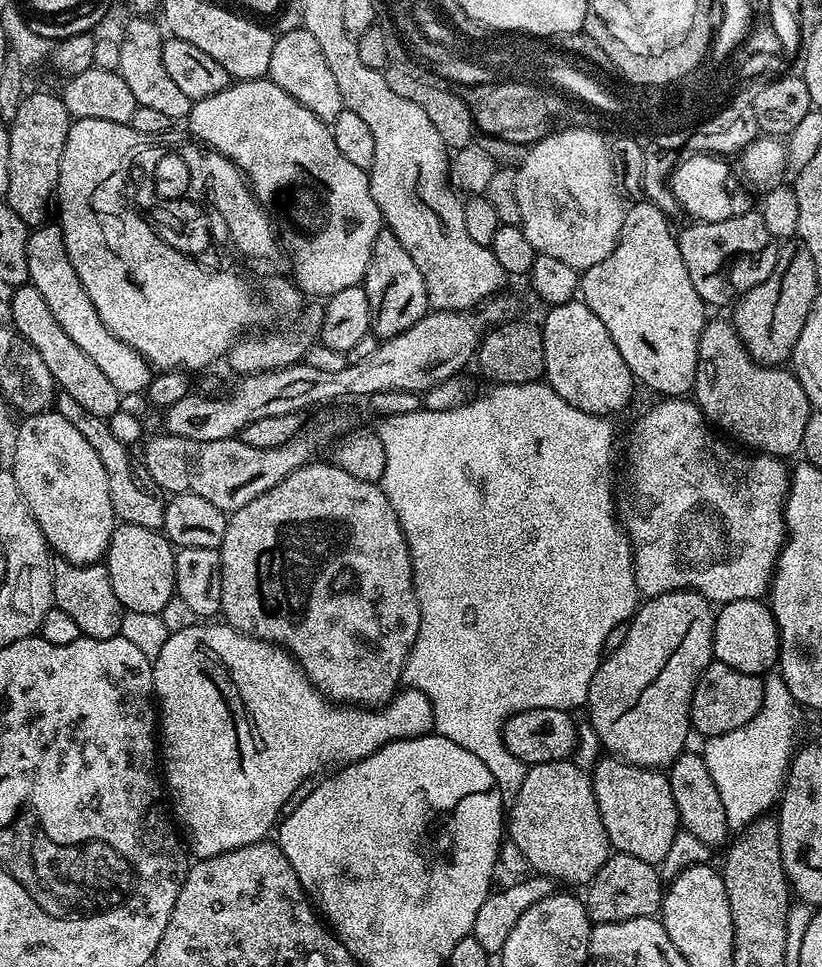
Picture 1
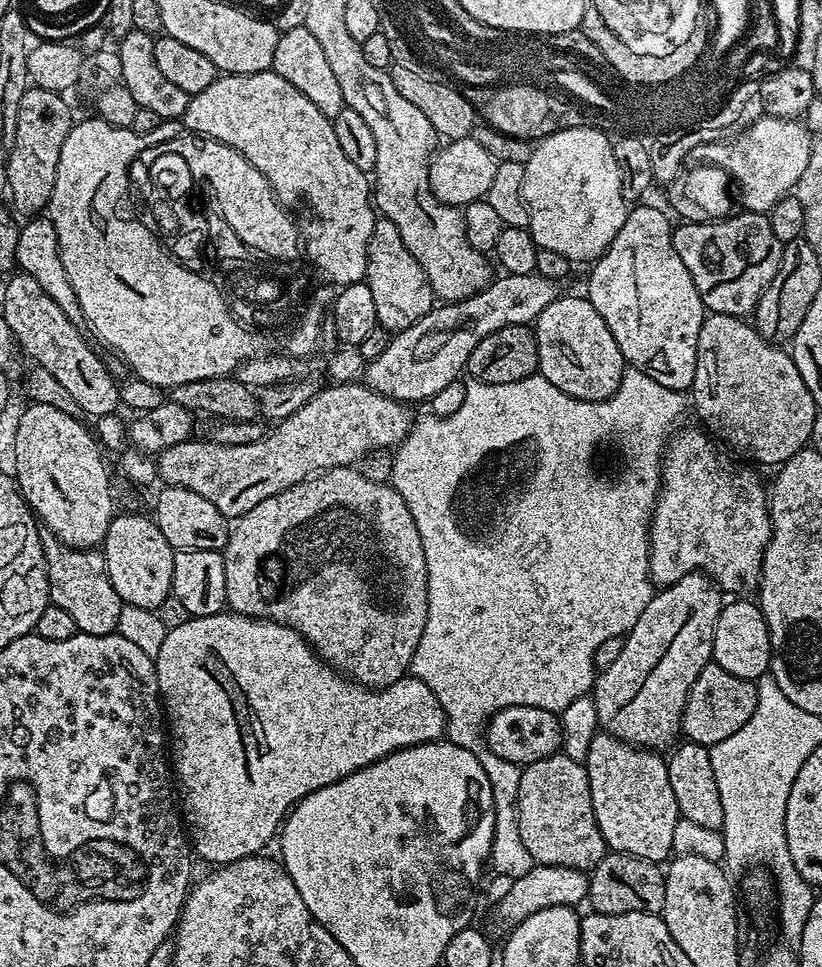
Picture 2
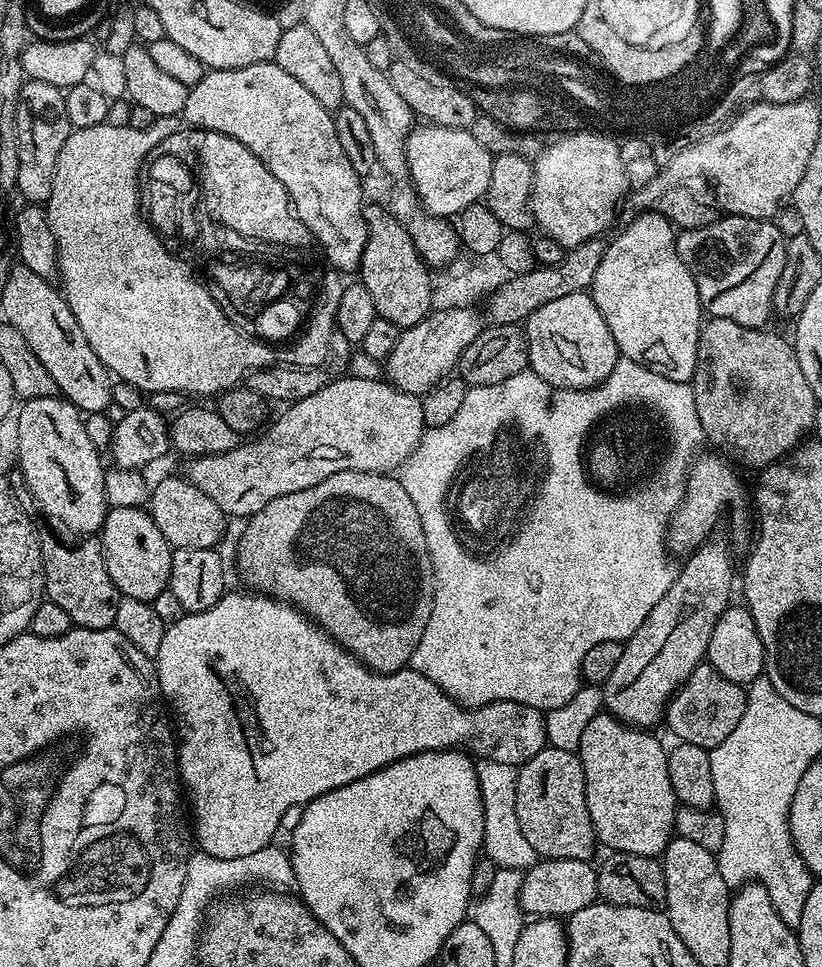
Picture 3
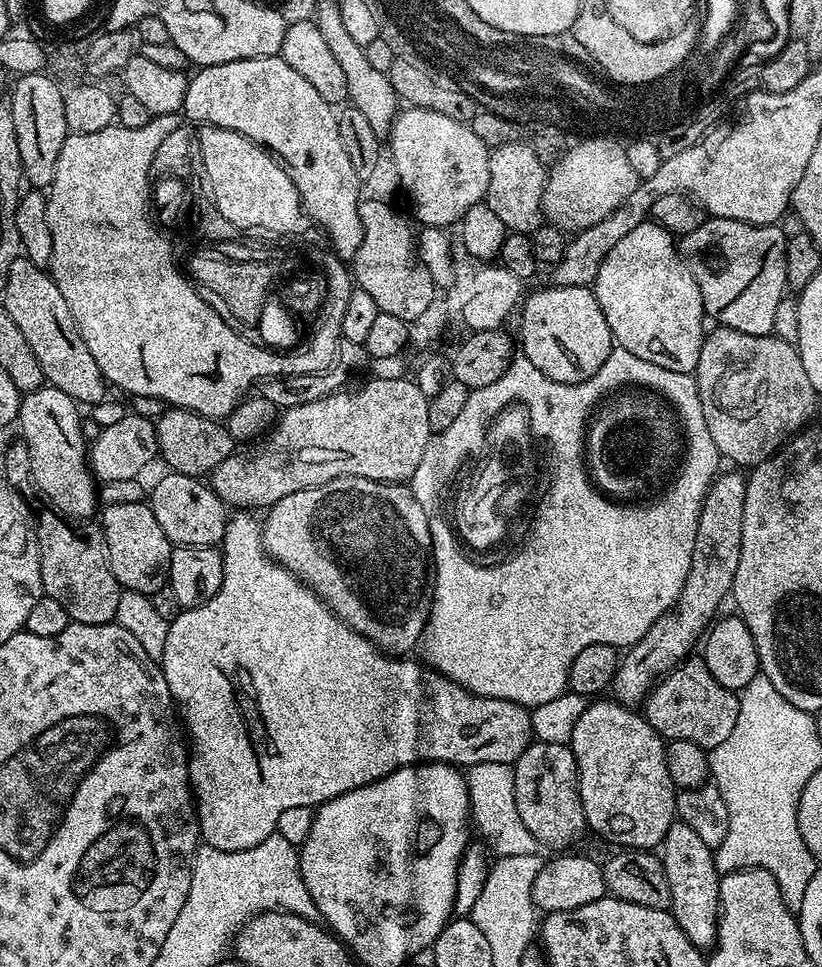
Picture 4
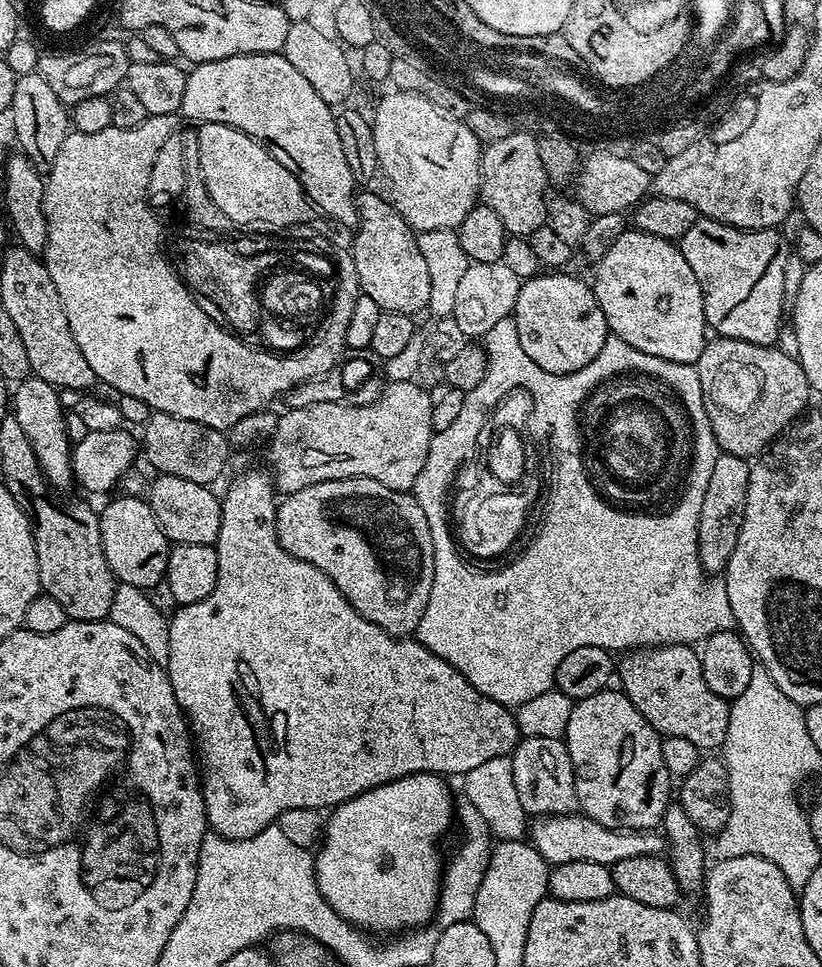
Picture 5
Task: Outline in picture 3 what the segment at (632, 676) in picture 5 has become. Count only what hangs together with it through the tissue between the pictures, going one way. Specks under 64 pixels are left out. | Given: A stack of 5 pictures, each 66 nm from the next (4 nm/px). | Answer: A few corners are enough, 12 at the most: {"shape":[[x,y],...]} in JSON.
{"shape":[[702,663],[669,700],[679,743],[714,749],[746,714],[745,685]]}

